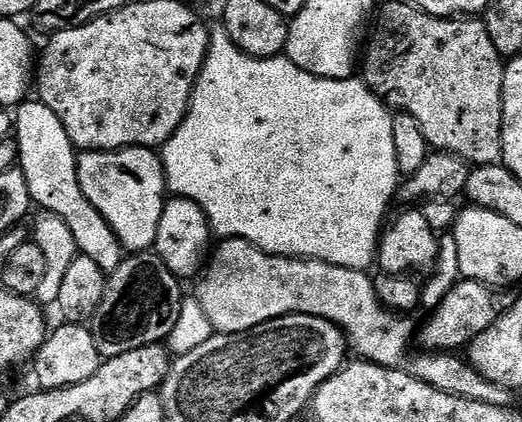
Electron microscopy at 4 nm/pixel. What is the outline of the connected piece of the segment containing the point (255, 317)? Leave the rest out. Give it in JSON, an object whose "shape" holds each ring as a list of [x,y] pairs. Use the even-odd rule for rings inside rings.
{"shape":[[[225,239],[213,248],[207,265],[199,278],[199,285],[194,295],[213,330],[221,335],[233,335],[246,332],[250,328],[274,321],[287,315],[309,315],[332,323],[343,331],[347,346],[357,360],[373,363],[379,367],[400,369],[408,359],[408,350],[414,347],[414,327],[411,318],[389,311],[376,293],[374,279],[368,271],[355,271],[338,265],[323,263],[317,259],[297,259],[286,255],[268,255],[250,245],[245,239]]]}

